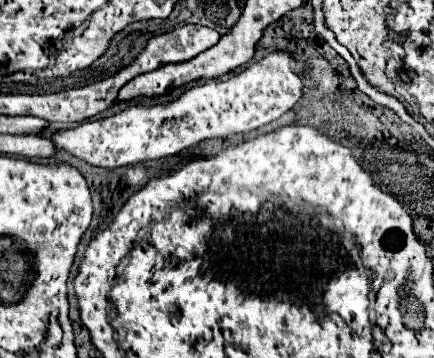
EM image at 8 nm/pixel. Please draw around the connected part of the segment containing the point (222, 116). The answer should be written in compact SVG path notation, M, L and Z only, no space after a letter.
M275 50L267 56L263 56L261 60L253 62L249 68L241 70L239 74L229 76L227 80L217 78L217 80L209 80L203 84L195 84L193 88L187 88L179 98L175 98L171 102L153 104L149 108L133 102L113 116L107 116L107 118L93 116L93 118L81 122L77 128L57 130L49 136L49 140L55 144L55 148L63 148L93 166L117 168L117 166L125 166L125 164L135 164L135 162L143 162L143 160L153 160L153 158L177 154L177 152L181 152L181 150L185 150L205 138L221 138L221 136L227 136L233 132L249 132L249 130L255 130L263 124L269 124L271 120L277 120L281 114L291 110L295 106L295 102L301 98L303 84L301 84L301 78L293 70L295 64L297 64L297 60L293 58L291 52Z

